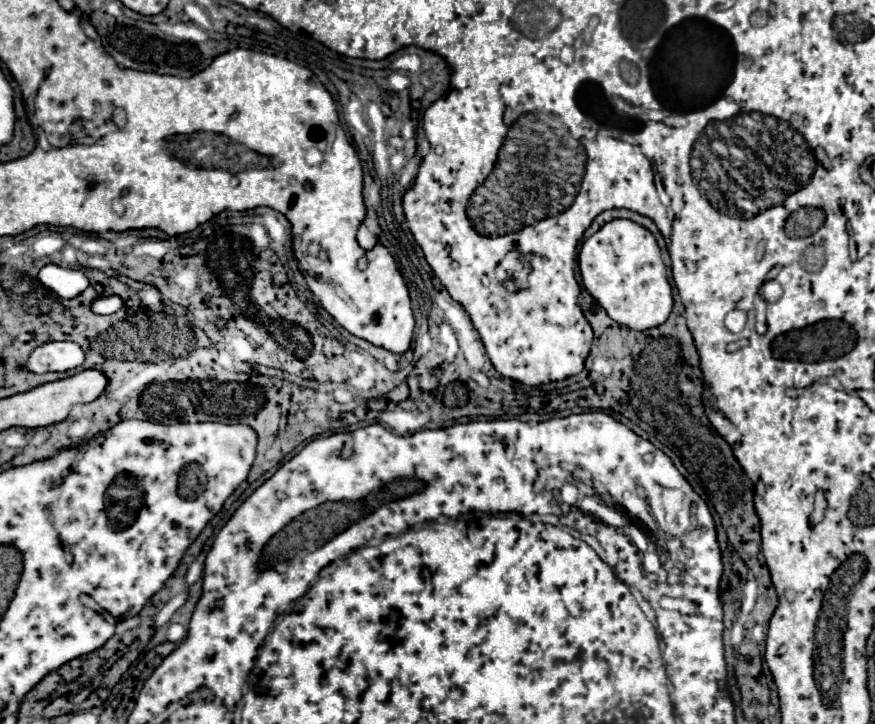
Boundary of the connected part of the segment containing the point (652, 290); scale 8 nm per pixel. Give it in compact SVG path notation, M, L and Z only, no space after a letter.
M620 218L606 222L582 244L578 264L584 288L618 324L632 330L650 330L664 324L670 316L674 306L672 286L668 284L660 246L644 226Z

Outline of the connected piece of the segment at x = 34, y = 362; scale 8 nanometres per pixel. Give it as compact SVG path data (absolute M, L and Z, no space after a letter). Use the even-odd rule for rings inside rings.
M48 342L30 354L26 370L46 374L46 372L66 372L82 366L84 350L76 342Z

